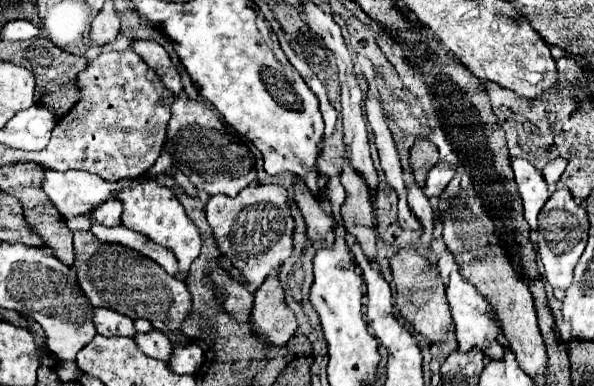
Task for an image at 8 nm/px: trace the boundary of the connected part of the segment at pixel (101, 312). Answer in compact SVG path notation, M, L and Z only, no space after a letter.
M94 307L94 327L96 333L104 337L114 337L114 335L132 337L132 333L136 333L130 317L106 307Z

